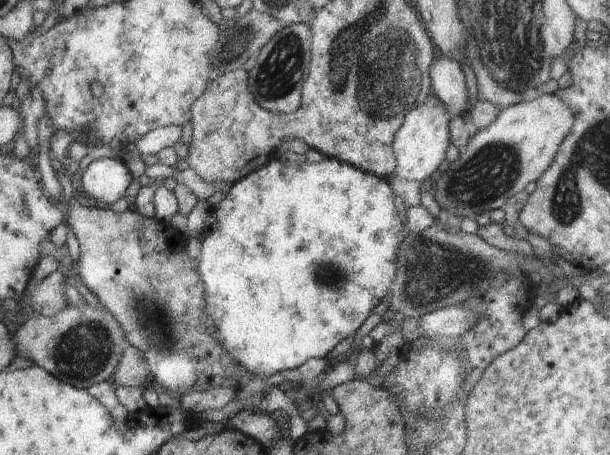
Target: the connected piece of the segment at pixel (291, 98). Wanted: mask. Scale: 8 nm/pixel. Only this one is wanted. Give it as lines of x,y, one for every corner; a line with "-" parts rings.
289,24
261,47
253,69
248,74
248,87
253,100
268,111
290,113
301,104
301,89
308,77
311,62
311,29
309,24

